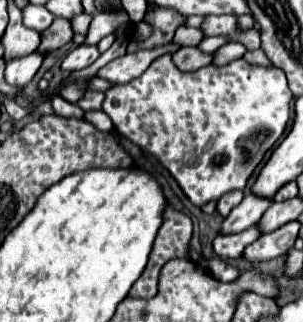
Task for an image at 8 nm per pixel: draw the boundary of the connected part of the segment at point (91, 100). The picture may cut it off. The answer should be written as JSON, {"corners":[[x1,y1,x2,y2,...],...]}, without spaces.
{"corners":[[87,91,79,101,77,105,83,109,83,111,91,111,91,109,101,109,101,103,103,103,103,93,101,91]]}

